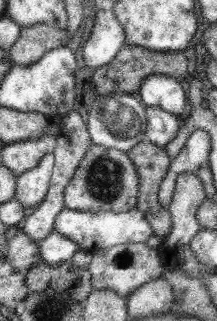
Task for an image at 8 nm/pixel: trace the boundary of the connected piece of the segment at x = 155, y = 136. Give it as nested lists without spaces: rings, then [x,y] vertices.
[[[144,106],[146,129],[145,140],[163,148],[177,133],[177,119],[171,112],[165,113],[162,108]]]

